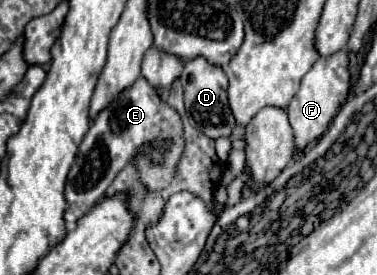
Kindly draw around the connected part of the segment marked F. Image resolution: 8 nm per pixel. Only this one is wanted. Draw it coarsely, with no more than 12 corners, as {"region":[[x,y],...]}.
{"region":[[321,55],[287,107],[299,151],[345,103],[349,55]]}

